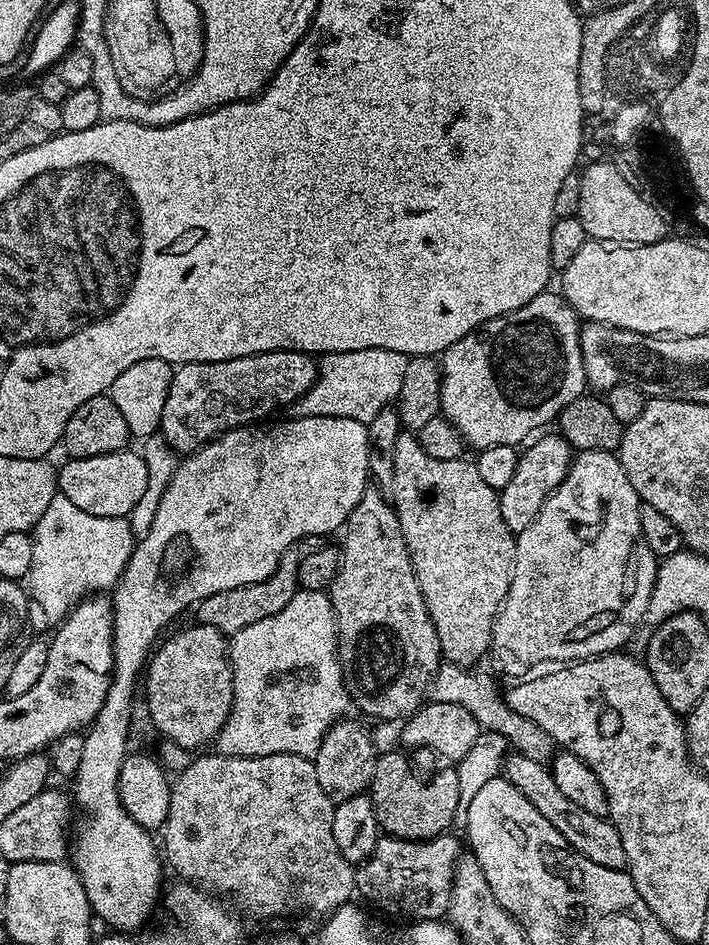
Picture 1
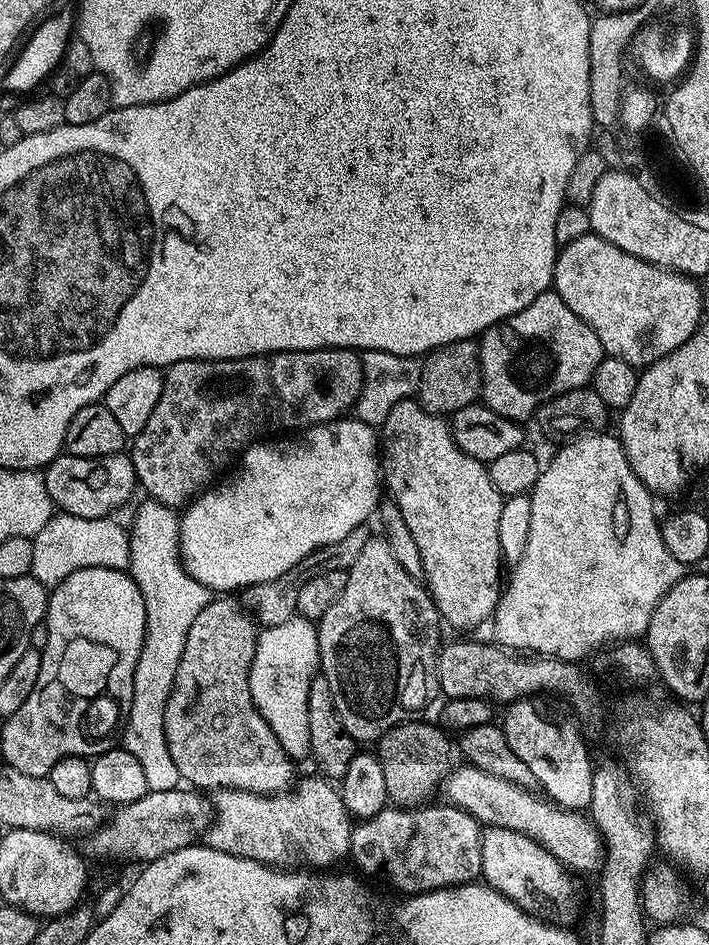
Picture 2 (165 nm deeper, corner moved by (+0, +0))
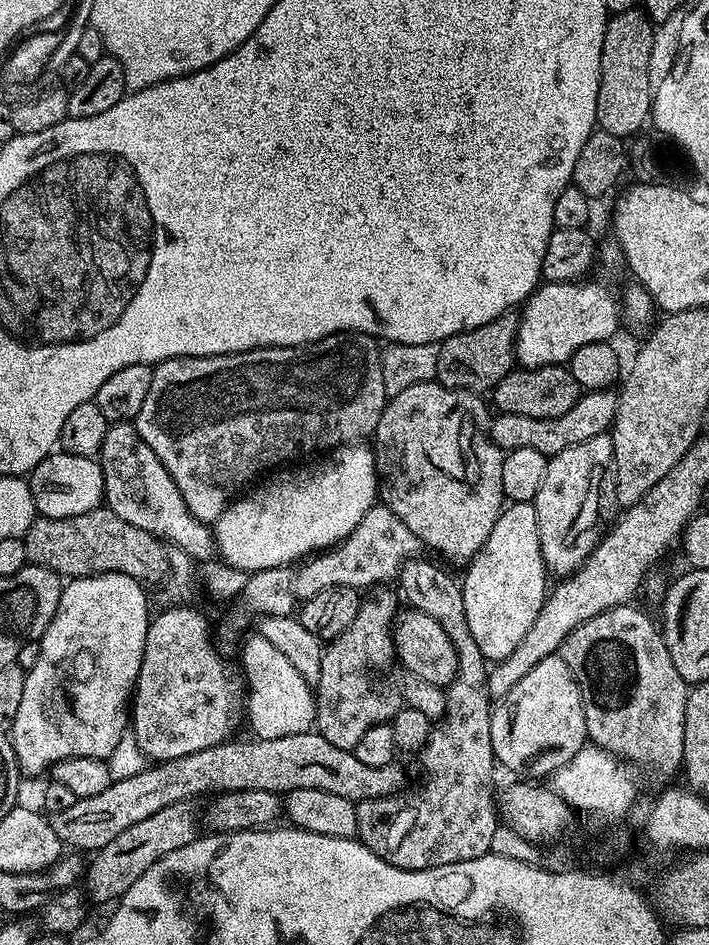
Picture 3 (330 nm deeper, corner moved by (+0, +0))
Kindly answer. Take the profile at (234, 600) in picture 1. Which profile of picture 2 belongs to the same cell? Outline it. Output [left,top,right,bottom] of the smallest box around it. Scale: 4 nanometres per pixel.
[246,524,370,628]

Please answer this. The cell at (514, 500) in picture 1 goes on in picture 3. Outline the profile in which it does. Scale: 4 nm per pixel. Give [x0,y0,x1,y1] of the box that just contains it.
[462,503,550,660]

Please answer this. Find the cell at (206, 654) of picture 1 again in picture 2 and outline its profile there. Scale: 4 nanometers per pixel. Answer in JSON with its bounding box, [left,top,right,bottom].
[166,594,294,796]

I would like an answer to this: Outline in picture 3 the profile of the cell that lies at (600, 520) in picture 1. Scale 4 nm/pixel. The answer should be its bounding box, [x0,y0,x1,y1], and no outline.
[534,434,612,573]

